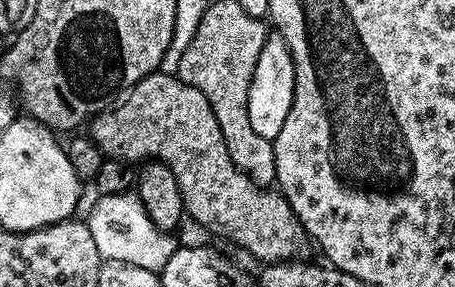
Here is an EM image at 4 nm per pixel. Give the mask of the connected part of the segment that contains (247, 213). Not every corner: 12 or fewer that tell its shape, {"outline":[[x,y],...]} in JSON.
{"outline":[[148,73],[87,133],[162,161],[188,220],[261,263],[310,256],[276,188],[231,159],[207,95]]}

